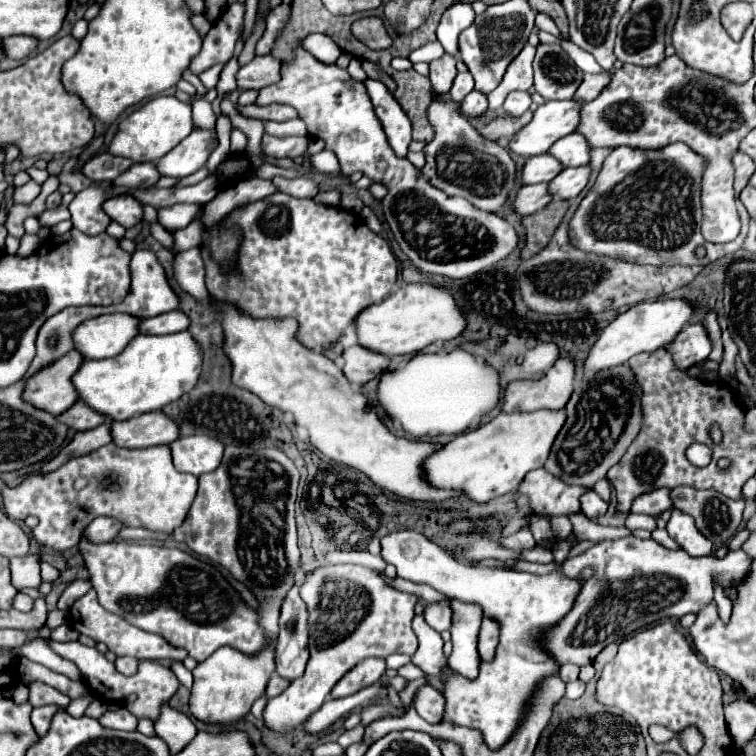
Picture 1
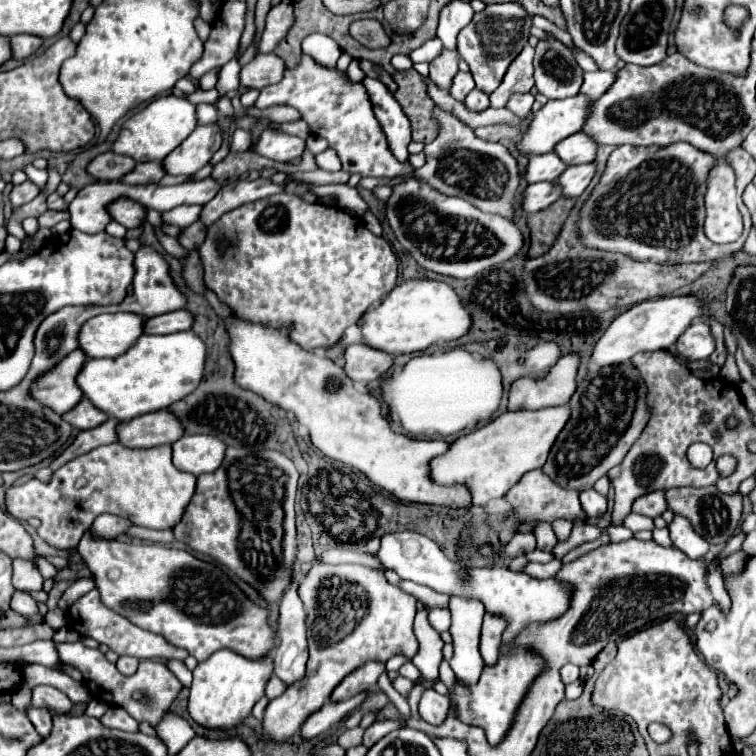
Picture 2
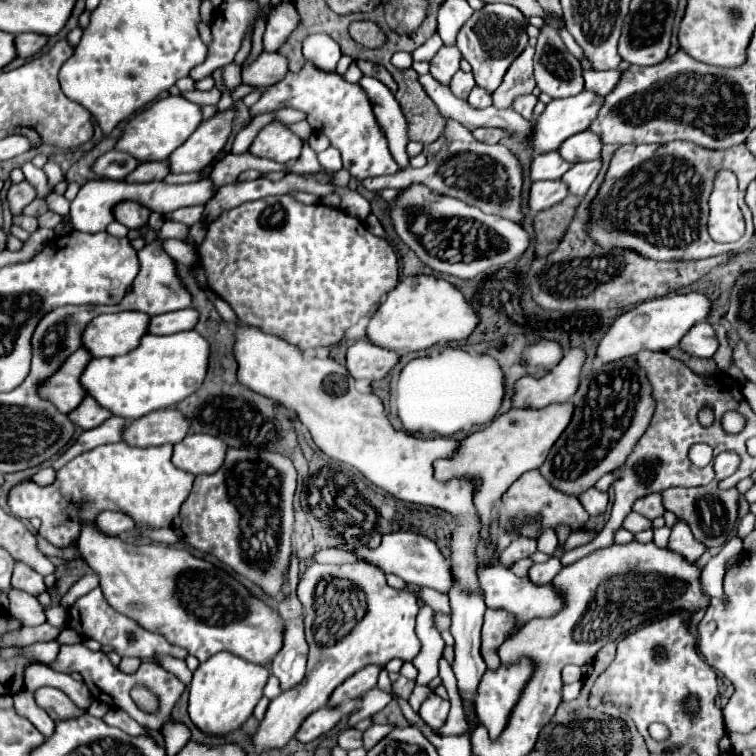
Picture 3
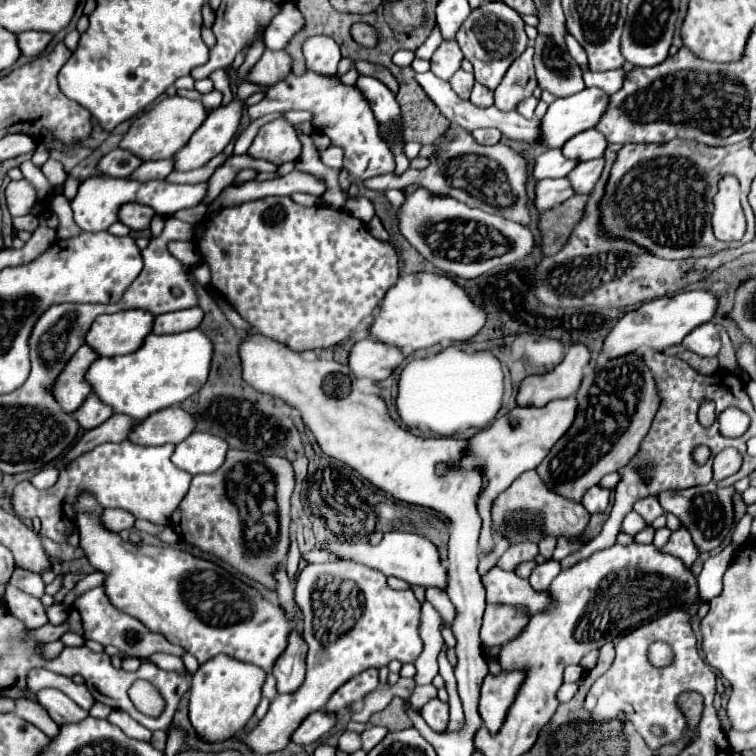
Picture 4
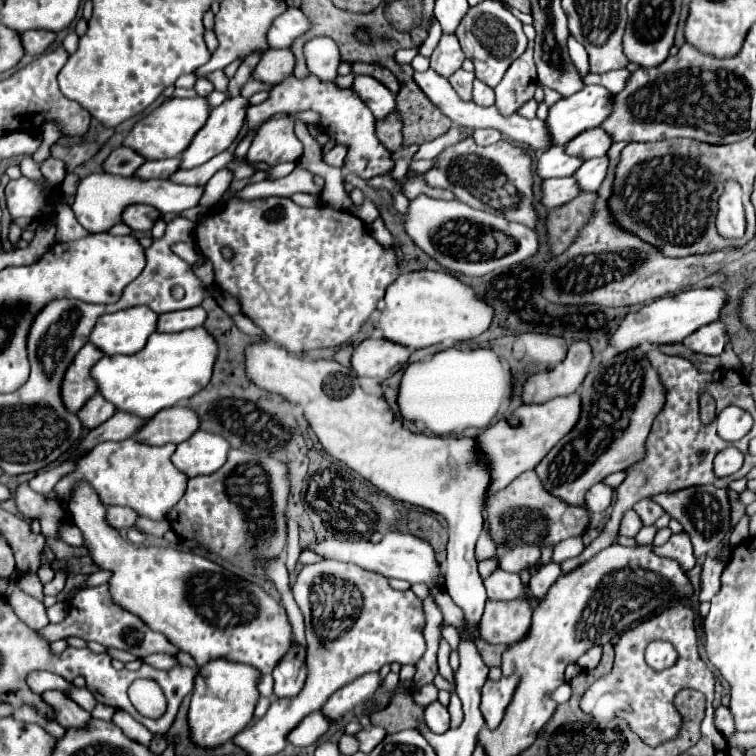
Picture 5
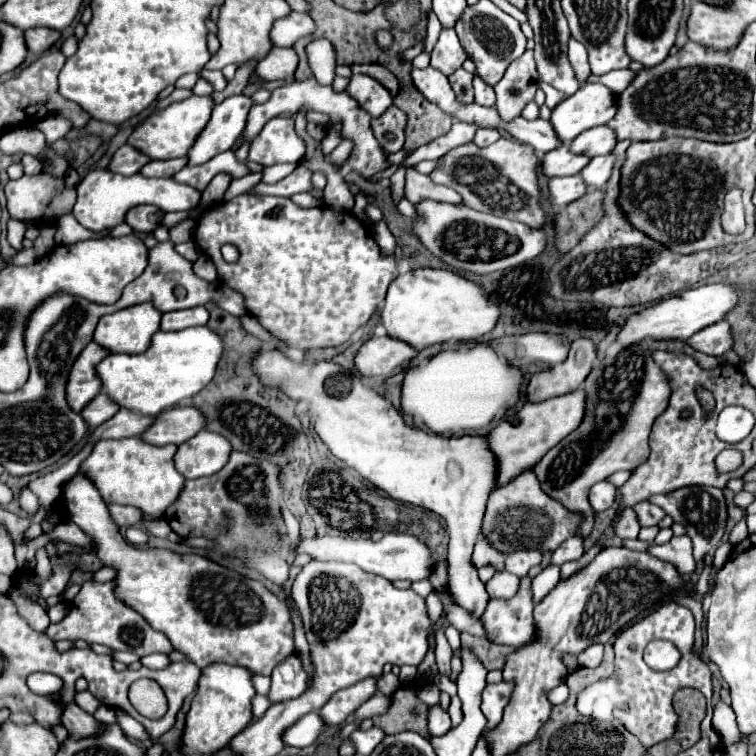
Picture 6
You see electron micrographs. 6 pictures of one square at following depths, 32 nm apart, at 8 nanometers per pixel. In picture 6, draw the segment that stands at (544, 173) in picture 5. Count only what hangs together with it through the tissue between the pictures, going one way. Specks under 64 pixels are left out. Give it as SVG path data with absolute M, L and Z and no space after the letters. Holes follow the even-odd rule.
M562 146L558 150L552 150L552 152L544 154L544 158L542 158L542 170L550 178L554 178L554 176L574 176L582 168L586 168L588 162L590 162L588 156L574 154L566 146Z

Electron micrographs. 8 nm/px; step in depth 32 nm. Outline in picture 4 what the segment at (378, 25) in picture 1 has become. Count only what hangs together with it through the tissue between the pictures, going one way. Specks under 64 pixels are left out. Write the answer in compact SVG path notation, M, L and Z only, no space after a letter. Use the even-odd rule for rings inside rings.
M354 24L351 28L351 36L356 42L364 44L364 47L372 48L376 44L376 32L368 24Z

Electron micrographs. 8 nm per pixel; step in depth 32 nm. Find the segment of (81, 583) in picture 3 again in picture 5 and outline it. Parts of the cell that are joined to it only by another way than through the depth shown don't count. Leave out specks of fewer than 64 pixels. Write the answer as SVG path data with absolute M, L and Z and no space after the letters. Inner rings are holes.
M99 569L97 572L88 576L87 580L80 586L80 590L84 586L98 586L107 583L111 575L110 571Z

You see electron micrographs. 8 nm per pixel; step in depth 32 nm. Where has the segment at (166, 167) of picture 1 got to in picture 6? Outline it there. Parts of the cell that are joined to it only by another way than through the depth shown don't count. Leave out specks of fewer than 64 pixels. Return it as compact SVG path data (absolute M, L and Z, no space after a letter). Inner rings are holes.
M246 94L228 96L224 102L216 104L208 126L188 152L190 164L204 164L216 154L230 150L240 138L252 106L254 102Z

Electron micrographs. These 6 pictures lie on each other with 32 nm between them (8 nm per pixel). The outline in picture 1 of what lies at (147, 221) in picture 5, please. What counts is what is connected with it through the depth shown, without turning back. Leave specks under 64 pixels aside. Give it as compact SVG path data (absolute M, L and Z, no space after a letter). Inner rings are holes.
M114 196L110 200L104 202L104 212L116 220L118 224L122 224L124 228L132 228L142 220L142 204L138 200L134 200L132 196Z

